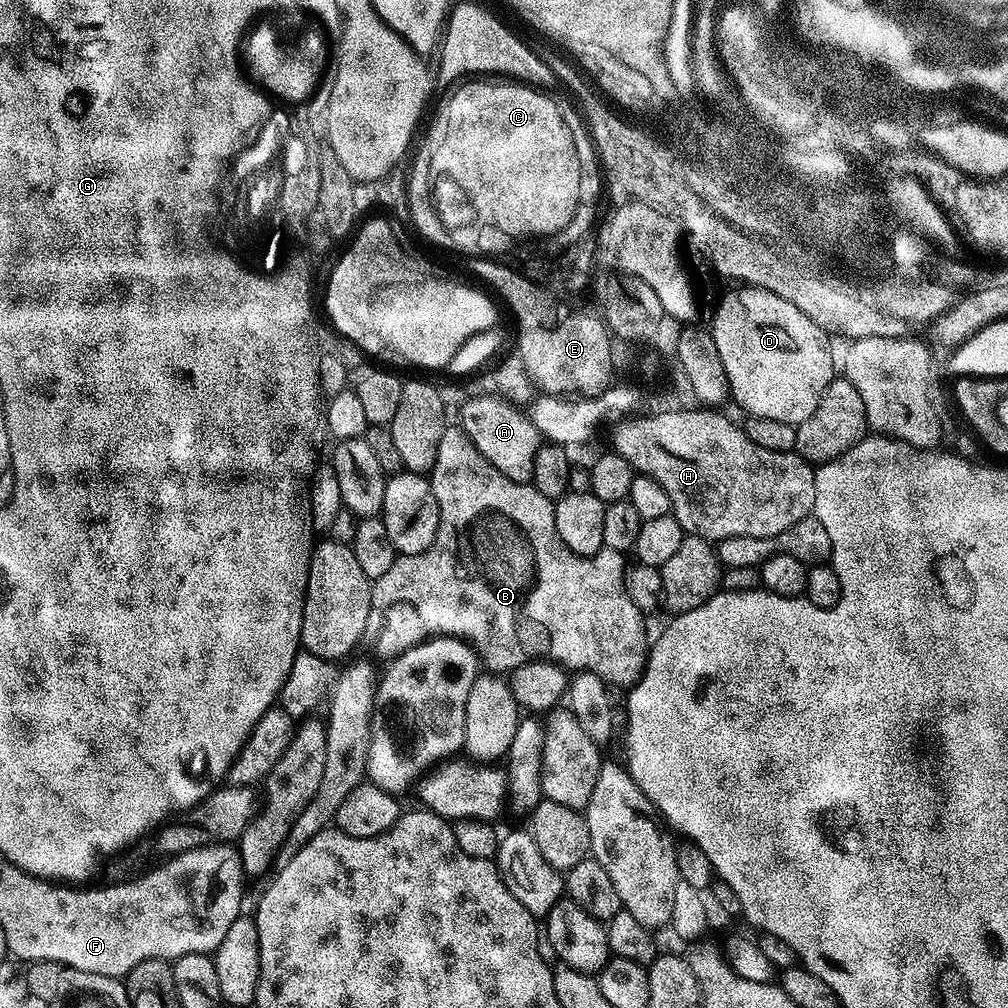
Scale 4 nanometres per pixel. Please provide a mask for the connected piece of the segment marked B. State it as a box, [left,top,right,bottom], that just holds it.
[372,426,650,690]

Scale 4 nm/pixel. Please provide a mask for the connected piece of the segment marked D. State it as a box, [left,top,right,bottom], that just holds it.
[710,286,838,424]

